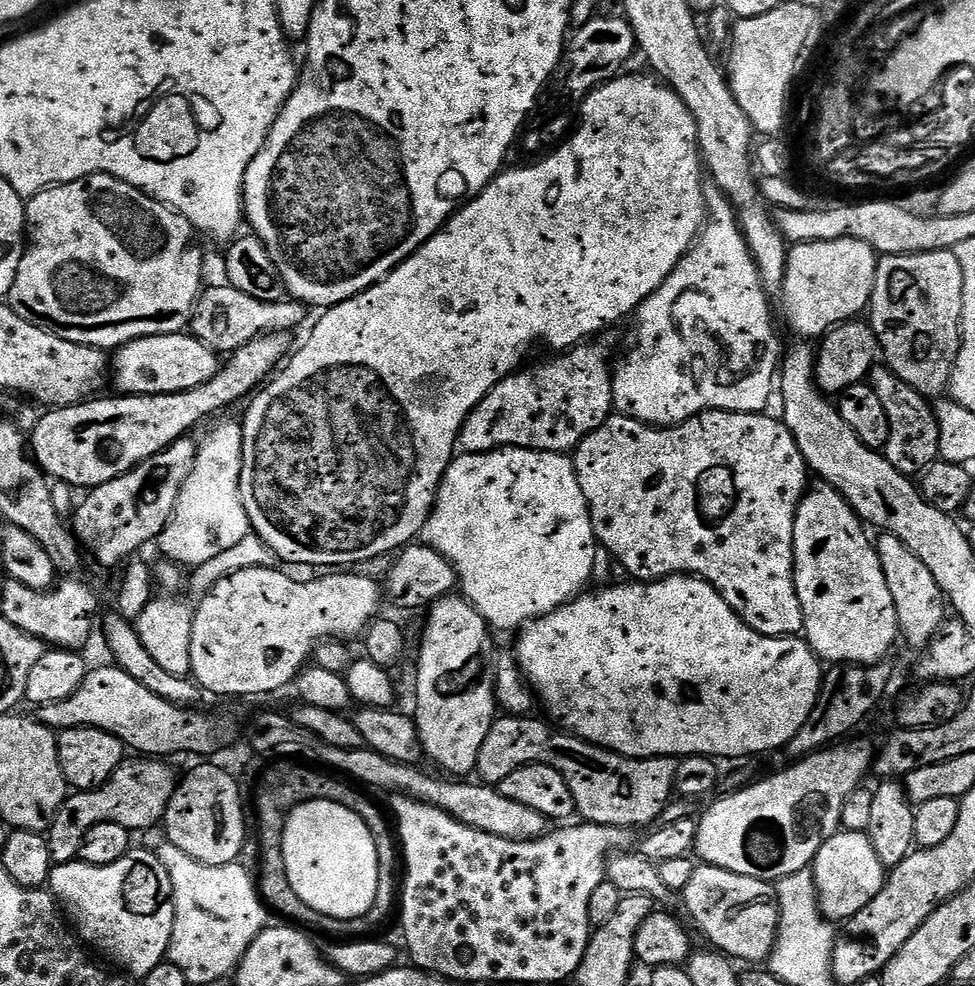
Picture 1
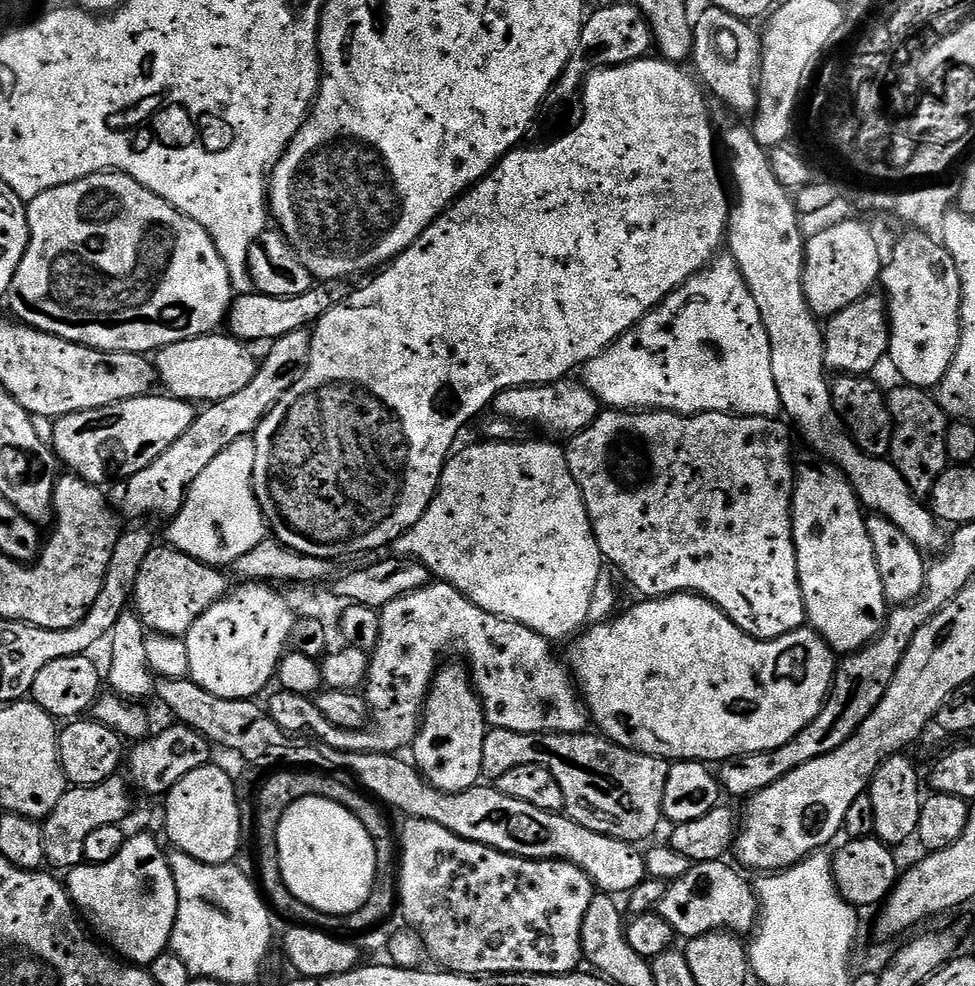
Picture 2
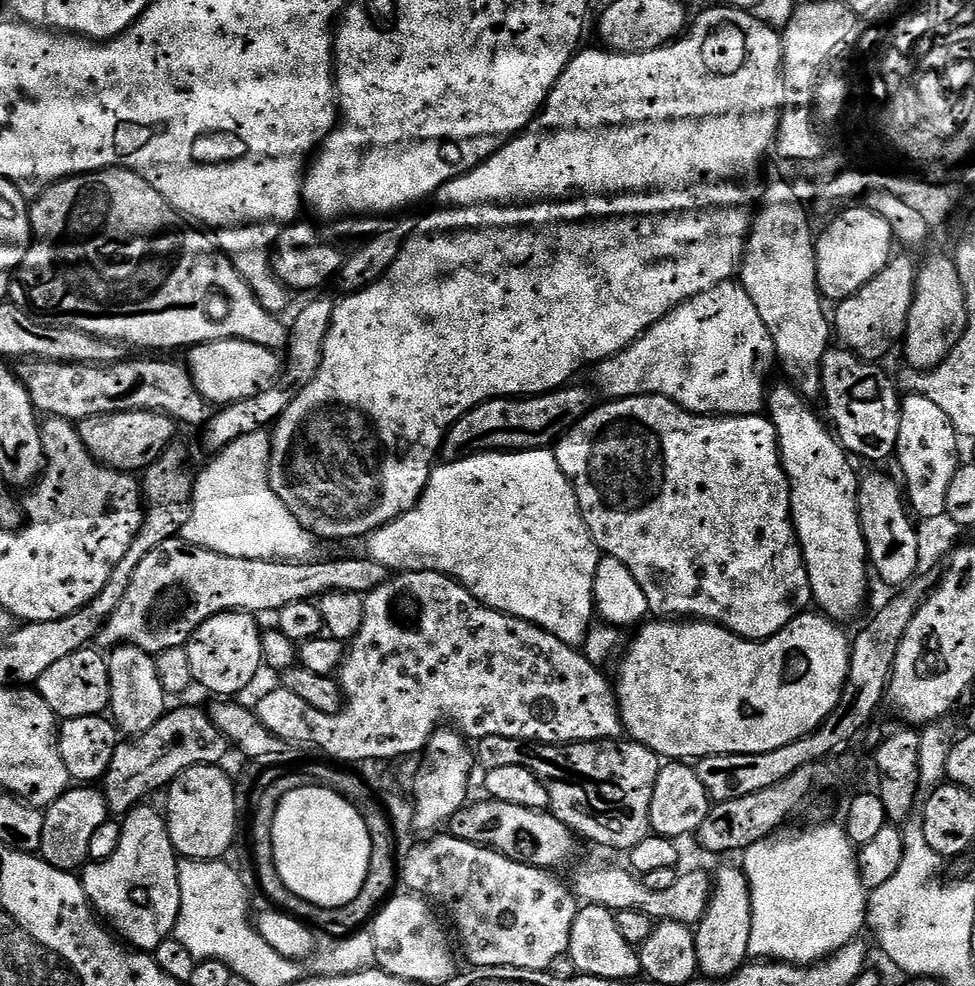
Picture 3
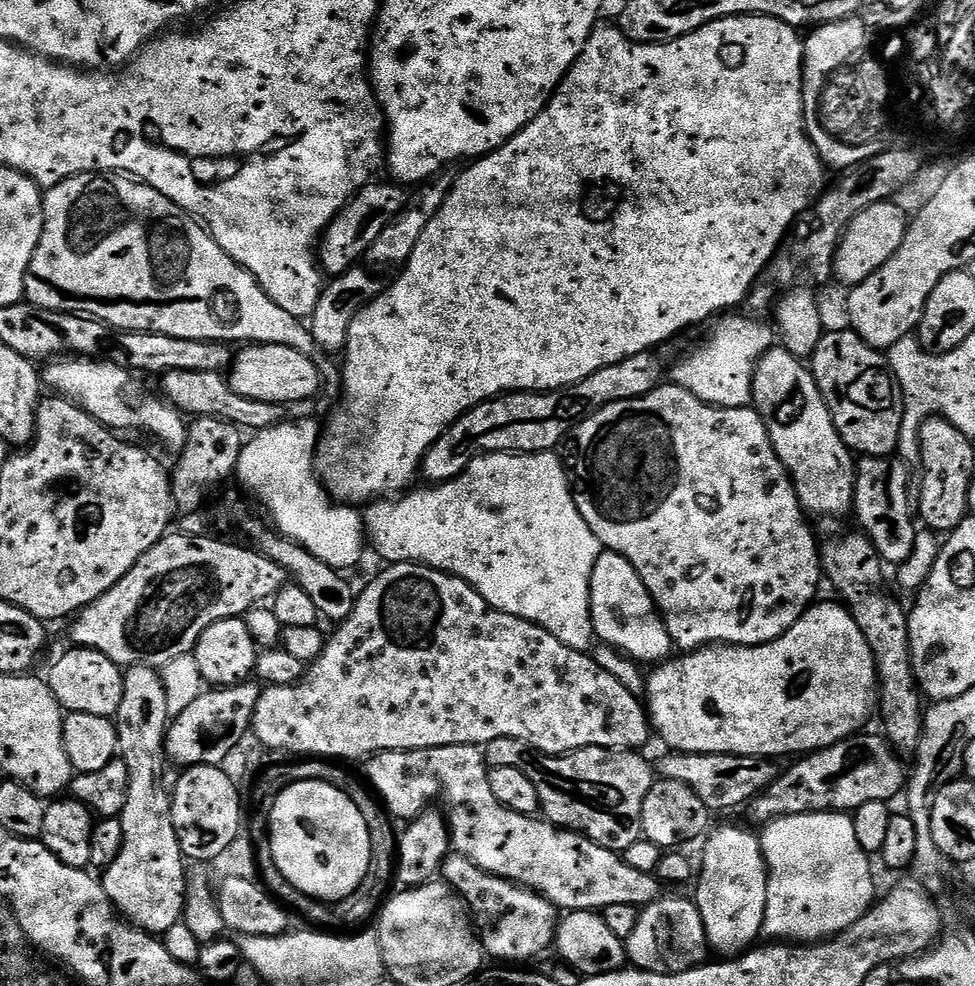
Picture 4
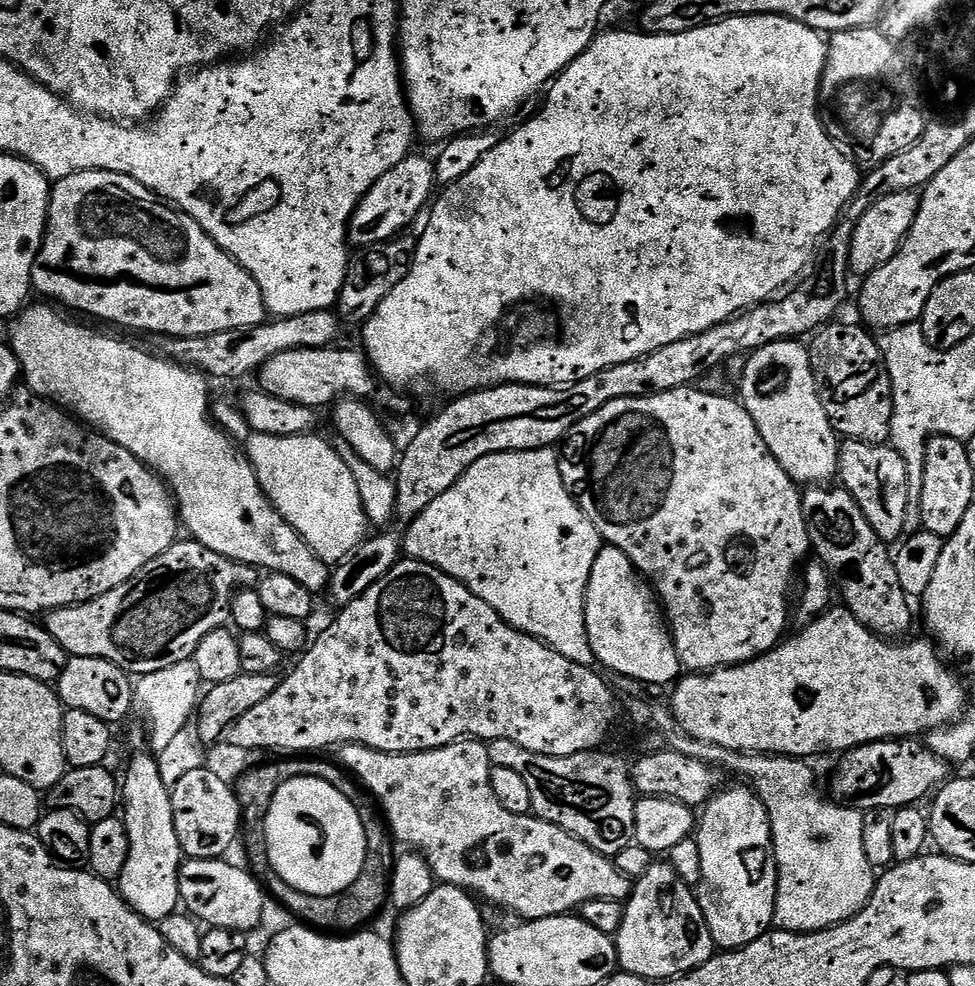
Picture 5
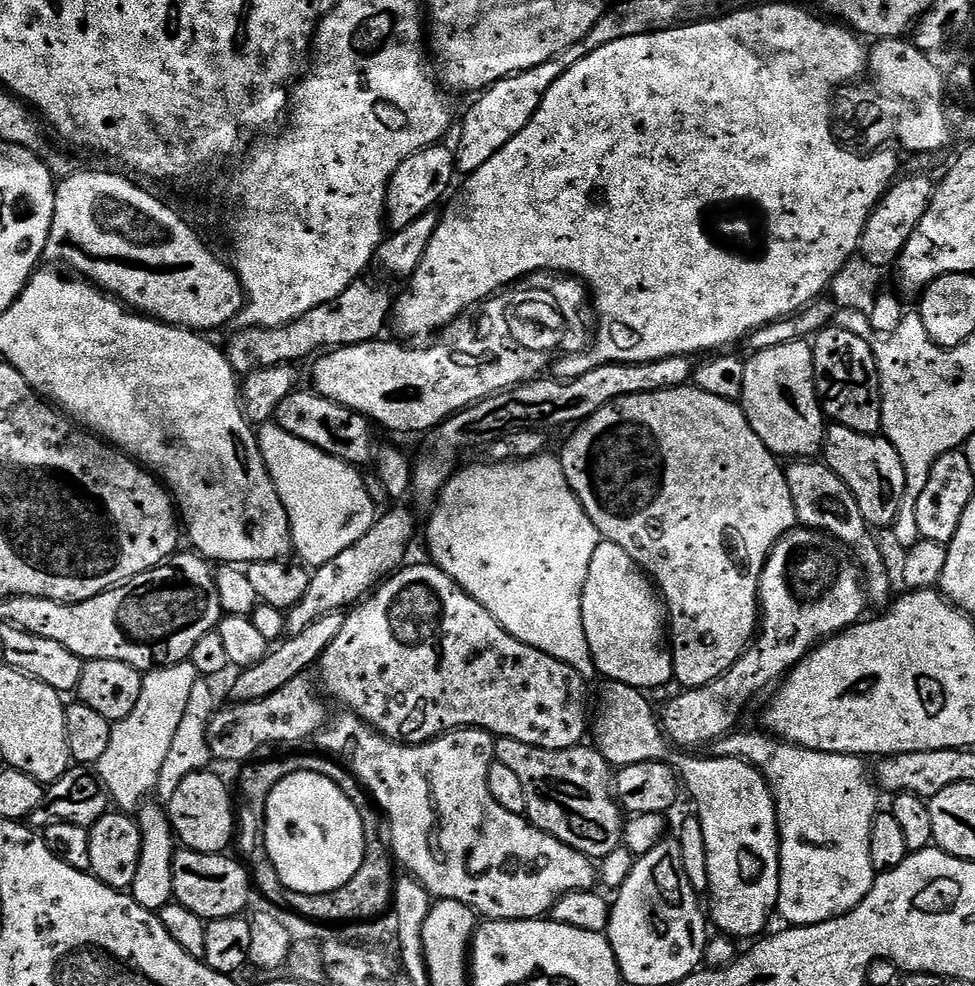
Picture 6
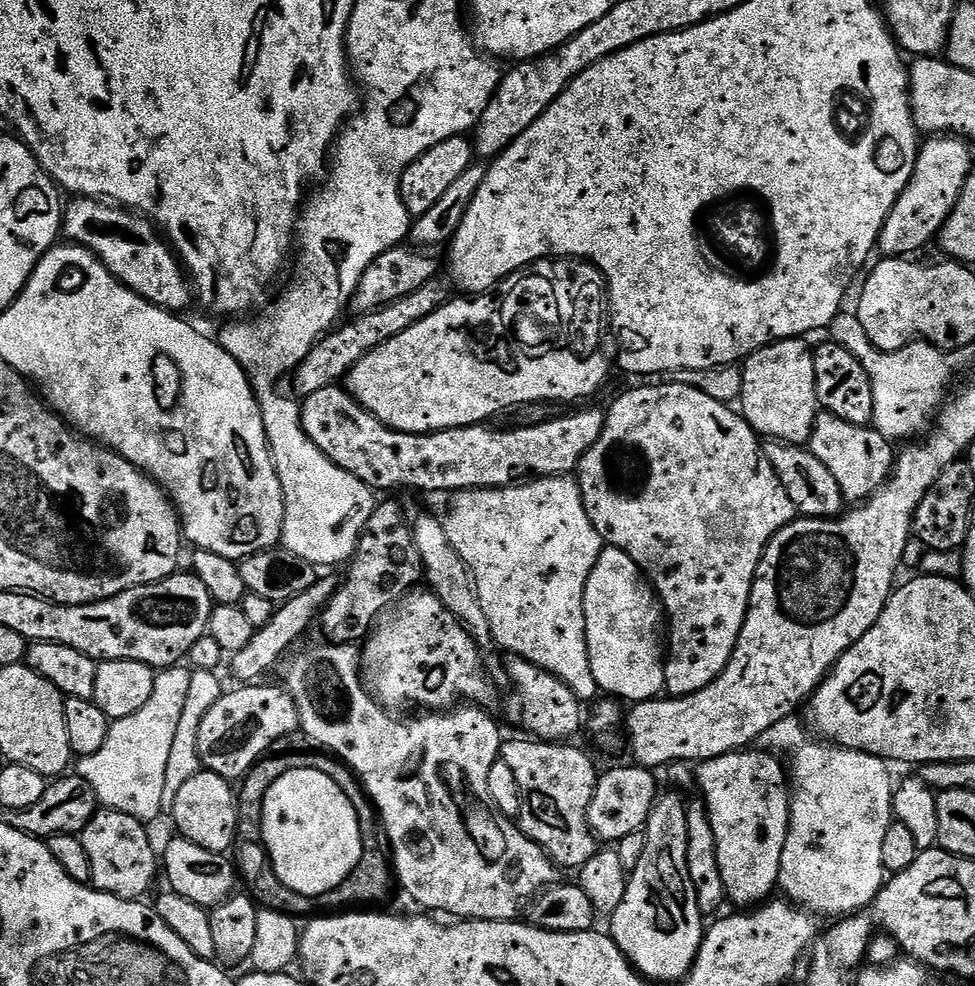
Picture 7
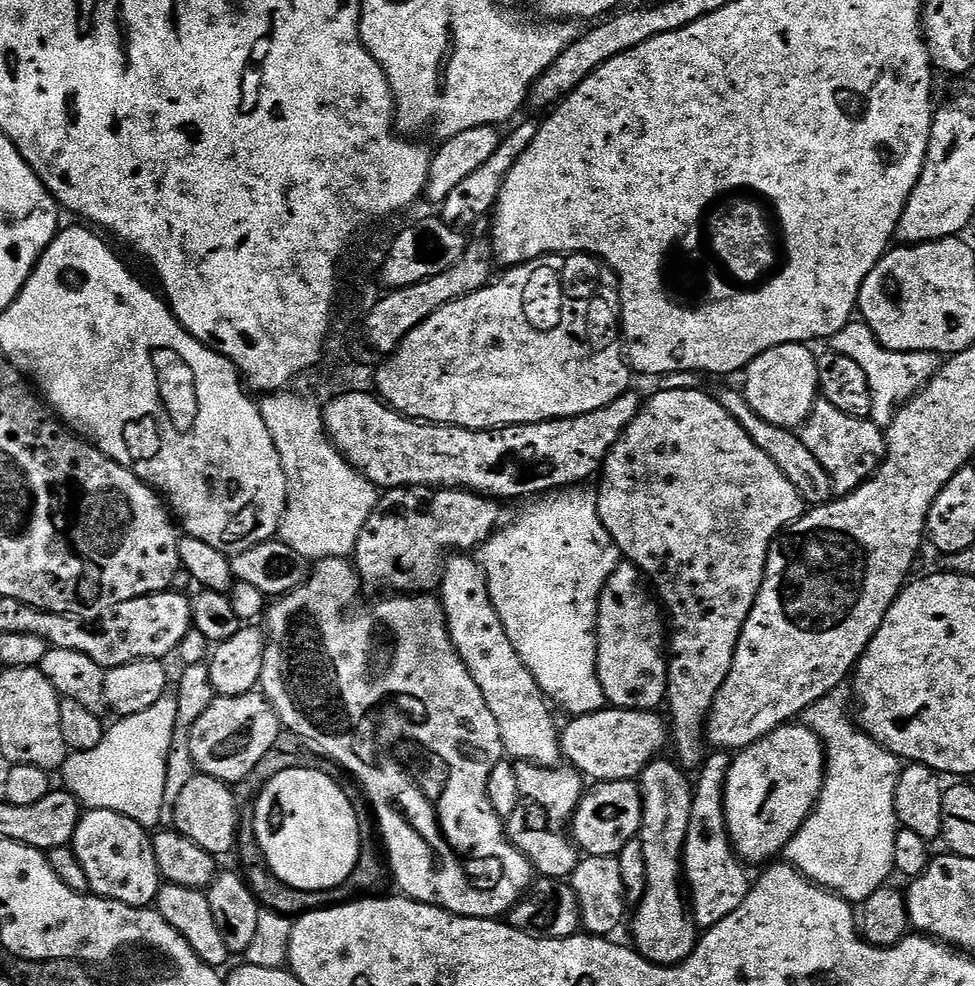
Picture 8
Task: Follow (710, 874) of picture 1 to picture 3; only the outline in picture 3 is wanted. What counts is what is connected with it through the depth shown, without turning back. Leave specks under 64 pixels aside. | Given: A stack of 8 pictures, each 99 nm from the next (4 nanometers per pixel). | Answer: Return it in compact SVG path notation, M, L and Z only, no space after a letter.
M588 864L585 868L580 868L573 874L570 879L570 887L576 893L577 901L584 904L597 904L603 908L608 908L614 913L622 910L638 910L642 914L646 914L654 922L663 922L673 920L679 924L695 926L706 914L708 903L712 900L713 877L708 876L704 872L687 872L681 871L678 882L674 882L674 886L670 886L666 890L650 890L650 886L646 886L643 879L639 875L633 874L627 867L615 868L612 864Z

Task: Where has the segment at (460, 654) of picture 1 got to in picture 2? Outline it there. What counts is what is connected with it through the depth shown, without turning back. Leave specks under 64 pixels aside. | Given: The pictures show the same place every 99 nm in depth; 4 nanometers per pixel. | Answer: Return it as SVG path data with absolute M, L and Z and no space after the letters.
M463 663L447 664L436 669L436 676L428 688L428 696L424 699L424 714L420 717L420 730L410 745L410 753L416 768L430 786L443 792L461 792L477 787L484 776L482 742L489 725L484 719L484 707L480 705L480 697L472 687L472 677L467 667Z

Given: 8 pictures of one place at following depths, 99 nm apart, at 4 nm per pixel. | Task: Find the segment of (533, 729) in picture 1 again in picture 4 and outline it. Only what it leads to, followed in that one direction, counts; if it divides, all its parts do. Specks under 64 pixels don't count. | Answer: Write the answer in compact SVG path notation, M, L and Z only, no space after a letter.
M494 738L494 742L483 745L482 751L488 768L514 766L514 770L522 770L522 774L526 774L526 778L534 782L534 790L538 790L540 799L540 812L546 817L547 823L554 824L561 830L571 830L589 836L594 843L621 854L630 846L634 846L636 840L641 839L642 802L646 802L646 794L650 794L652 789L654 768L640 757L639 751L579 748L578 751L568 752L565 756L546 756L514 738Z

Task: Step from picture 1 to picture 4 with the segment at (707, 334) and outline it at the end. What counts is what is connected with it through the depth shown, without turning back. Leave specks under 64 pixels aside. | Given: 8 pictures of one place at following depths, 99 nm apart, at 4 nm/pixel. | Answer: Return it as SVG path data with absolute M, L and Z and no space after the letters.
M736 314L721 315L711 325L713 328L708 340L702 341L685 360L678 361L670 376L671 383L715 408L746 408L752 404L756 367L774 346L774 332L769 325L768 329L766 325L751 320L756 319L751 315L732 315Z

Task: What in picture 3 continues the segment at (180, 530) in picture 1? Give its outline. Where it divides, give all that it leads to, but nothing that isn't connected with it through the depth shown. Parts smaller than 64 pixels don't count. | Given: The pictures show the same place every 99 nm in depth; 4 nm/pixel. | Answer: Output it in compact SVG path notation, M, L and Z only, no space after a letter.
M267 431L246 434L222 449L213 457L213 464L194 482L192 503L182 538L206 550L226 554L230 558L251 560L306 560L318 547L312 533L305 530L290 514L290 510L272 489L270 469L272 466L272 437Z

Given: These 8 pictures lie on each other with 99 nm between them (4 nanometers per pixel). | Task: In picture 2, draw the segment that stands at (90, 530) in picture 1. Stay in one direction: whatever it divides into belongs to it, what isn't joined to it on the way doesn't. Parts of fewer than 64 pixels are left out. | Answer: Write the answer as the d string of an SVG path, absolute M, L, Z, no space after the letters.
M294 330L271 341L267 348L268 357L259 361L256 374L246 390L238 390L238 394L230 394L230 398L209 403L205 407L208 409L197 415L190 430L186 430L186 434L182 434L182 438L178 438L178 442L174 442L166 454L158 454L158 458L154 458L146 470L138 470L138 474L111 485L110 503L121 517L156 515L168 522L180 513L194 478L198 478L198 474L202 474L202 470L206 470L206 466L210 466L210 462L214 462L214 458L218 458L218 454L222 454L230 442L238 442L238 438L243 436L252 436L262 418L266 418L269 410L284 397L286 390L290 390L290 386L302 378L308 369L312 349L311 331Z

